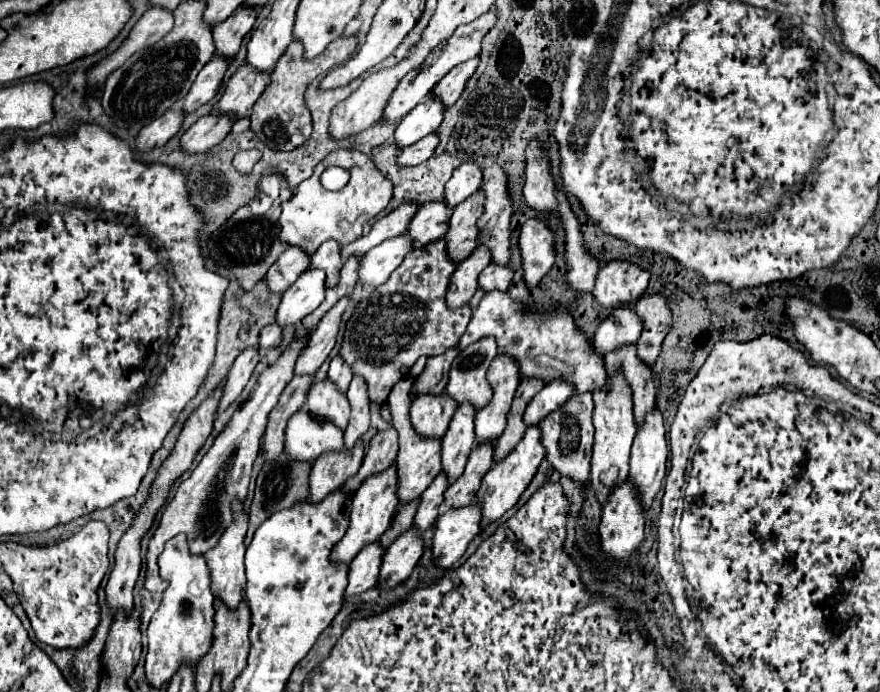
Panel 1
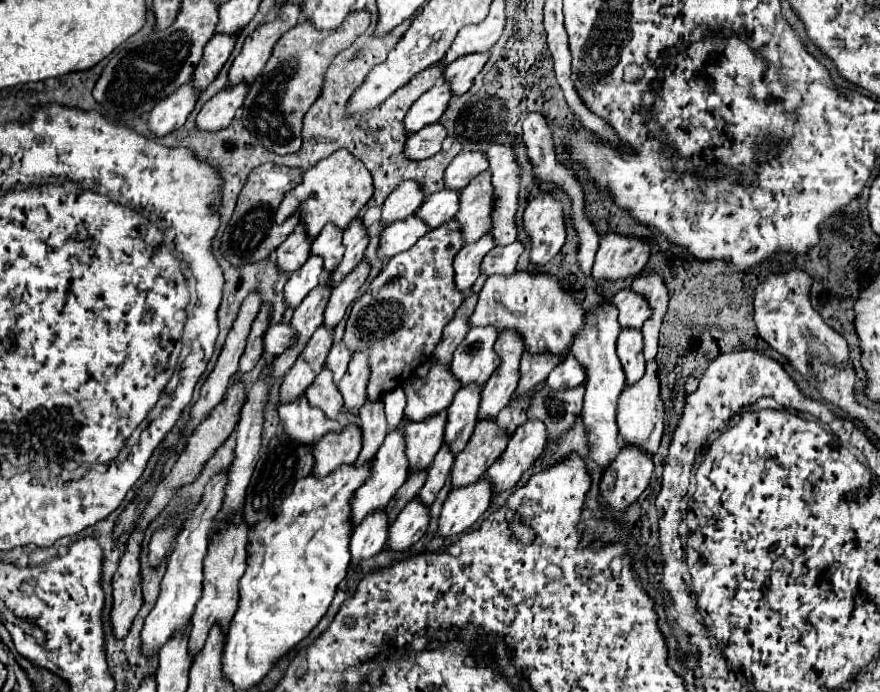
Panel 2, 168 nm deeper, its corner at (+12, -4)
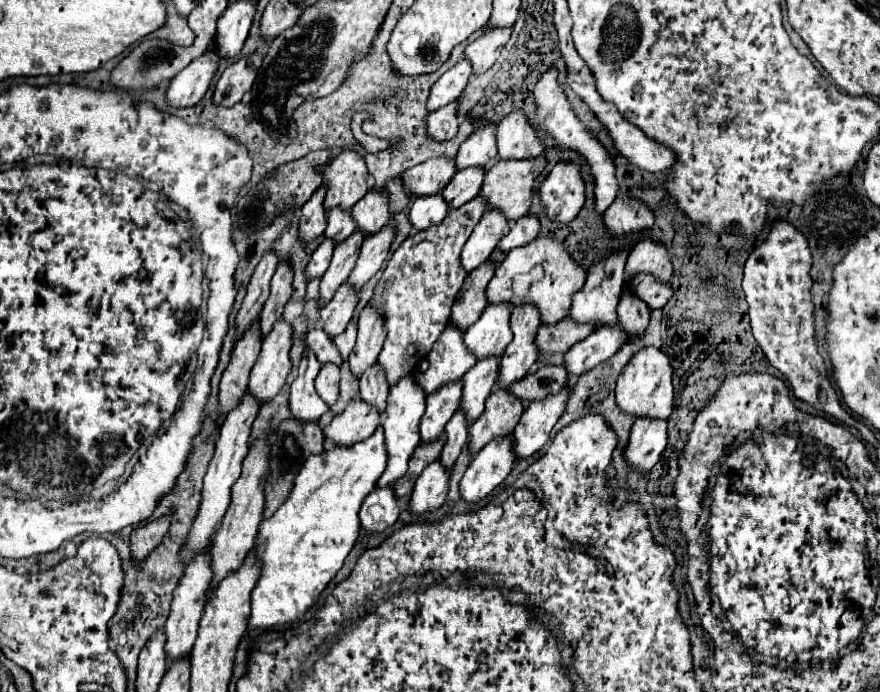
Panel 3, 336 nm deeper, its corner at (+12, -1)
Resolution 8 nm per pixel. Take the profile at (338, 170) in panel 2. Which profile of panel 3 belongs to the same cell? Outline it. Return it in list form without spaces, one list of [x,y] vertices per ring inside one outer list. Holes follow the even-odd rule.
[[[344,150],[342,154],[334,156],[322,174],[324,184],[328,186],[324,200],[326,210],[334,206],[350,210],[368,192],[366,162],[354,150]]]

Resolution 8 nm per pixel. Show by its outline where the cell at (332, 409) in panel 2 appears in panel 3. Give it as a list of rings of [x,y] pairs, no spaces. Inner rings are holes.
[[[330,362],[324,364],[316,378],[316,390],[328,406],[332,406],[338,400],[338,382],[340,382],[340,368]]]

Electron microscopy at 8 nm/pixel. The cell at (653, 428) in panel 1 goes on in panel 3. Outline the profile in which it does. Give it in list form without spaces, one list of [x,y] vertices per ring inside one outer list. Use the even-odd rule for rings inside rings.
[[[654,346],[640,348],[626,364],[626,368],[618,376],[616,384],[616,400],[618,406],[634,416],[650,416],[650,418],[662,418],[666,420],[672,412],[672,400],[674,400],[674,388],[672,388],[672,374],[674,368],[670,366],[670,360],[666,354]]]

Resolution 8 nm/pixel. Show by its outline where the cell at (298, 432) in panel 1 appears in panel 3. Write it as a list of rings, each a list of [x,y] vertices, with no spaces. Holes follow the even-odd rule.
[[[304,350],[302,360],[300,360],[300,372],[296,380],[292,382],[292,392],[290,392],[290,412],[294,418],[302,422],[312,422],[318,420],[324,412],[328,412],[326,402],[316,394],[314,380],[320,372],[320,362],[312,350]]]

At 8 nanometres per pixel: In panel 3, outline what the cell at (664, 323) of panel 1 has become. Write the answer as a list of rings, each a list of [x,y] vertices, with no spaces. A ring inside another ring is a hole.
[[[650,236],[640,238],[640,242],[632,248],[626,260],[626,272],[634,276],[640,272],[648,272],[664,282],[670,280],[672,262],[670,262],[666,246],[662,246],[660,242],[654,242]]]

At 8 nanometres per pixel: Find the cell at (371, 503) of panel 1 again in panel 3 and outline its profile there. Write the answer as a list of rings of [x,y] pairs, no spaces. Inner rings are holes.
[[[414,372],[406,374],[406,378],[400,378],[390,388],[390,394],[388,394],[388,400],[386,400],[388,406],[386,406],[384,414],[382,414],[382,428],[384,428],[384,434],[386,434],[386,450],[388,450],[388,466],[386,466],[384,474],[380,476],[380,480],[376,484],[378,488],[390,486],[398,478],[404,476],[408,460],[410,460],[414,448],[420,442],[418,424],[420,424],[420,418],[424,414],[424,398],[426,398],[426,392],[422,390],[422,386],[418,386],[418,380],[416,380]]]

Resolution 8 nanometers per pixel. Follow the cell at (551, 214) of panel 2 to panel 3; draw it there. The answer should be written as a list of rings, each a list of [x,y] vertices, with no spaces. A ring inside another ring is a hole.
[[[558,162],[544,180],[540,198],[550,220],[558,220],[562,224],[574,220],[586,198],[580,166],[574,162]]]

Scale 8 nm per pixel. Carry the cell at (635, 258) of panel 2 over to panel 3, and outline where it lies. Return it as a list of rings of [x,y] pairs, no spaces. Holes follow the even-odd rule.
[[[618,194],[604,212],[604,222],[610,234],[620,236],[624,232],[638,232],[654,224],[654,212],[636,198]]]

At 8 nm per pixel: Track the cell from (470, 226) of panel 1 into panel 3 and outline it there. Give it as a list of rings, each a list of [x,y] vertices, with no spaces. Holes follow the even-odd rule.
[[[530,158],[530,160],[498,160],[490,170],[486,170],[486,178],[482,184],[480,194],[490,202],[490,206],[496,206],[502,210],[502,214],[508,220],[518,220],[524,214],[528,214],[532,204],[532,186],[534,180],[544,172],[546,158]]]

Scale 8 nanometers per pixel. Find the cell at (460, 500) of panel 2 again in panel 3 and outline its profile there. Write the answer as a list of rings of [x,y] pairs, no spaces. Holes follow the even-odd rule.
[[[510,436],[496,438],[472,458],[460,482],[460,496],[466,502],[482,500],[510,474],[516,460],[510,446],[514,446]]]

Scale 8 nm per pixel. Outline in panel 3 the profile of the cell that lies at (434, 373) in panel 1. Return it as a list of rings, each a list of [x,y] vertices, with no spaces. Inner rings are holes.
[[[492,260],[484,262],[484,266],[474,268],[474,272],[468,274],[468,278],[464,280],[464,286],[452,306],[452,322],[456,322],[456,326],[464,332],[470,324],[474,324],[482,310],[486,308],[486,286],[490,282],[490,278],[494,276],[496,264]]]

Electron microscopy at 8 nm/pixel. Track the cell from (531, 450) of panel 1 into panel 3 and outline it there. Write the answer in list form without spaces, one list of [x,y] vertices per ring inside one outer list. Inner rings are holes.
[[[566,386],[566,390],[560,390],[554,398],[534,400],[528,404],[512,434],[516,458],[528,458],[548,442],[554,424],[566,410],[570,390],[572,388]]]

